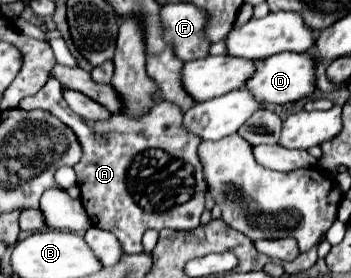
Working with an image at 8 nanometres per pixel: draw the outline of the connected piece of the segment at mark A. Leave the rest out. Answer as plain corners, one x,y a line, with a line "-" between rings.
50,78
38,94
24,98
20,108
48,110
74,130
84,148
82,160
74,166
80,200
92,224
116,234
124,253
144,252
142,234
148,228
192,230
200,224
200,214
206,204
204,166
200,166
196,154
200,140
180,126
182,112
178,106
160,102
144,118
112,116
104,122
90,122
68,108
60,92
60,82

